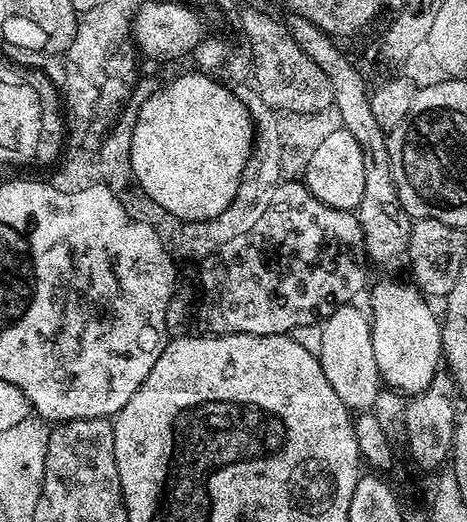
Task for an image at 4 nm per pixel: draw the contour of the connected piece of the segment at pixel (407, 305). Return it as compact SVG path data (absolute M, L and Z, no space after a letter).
M378 282L369 291L369 313L372 315L372 352L376 356L376 364L381 381L387 387L402 391L407 396L420 393L432 380L432 376L439 373L442 356L442 323L439 315L429 306L421 290L417 286L406 282Z

